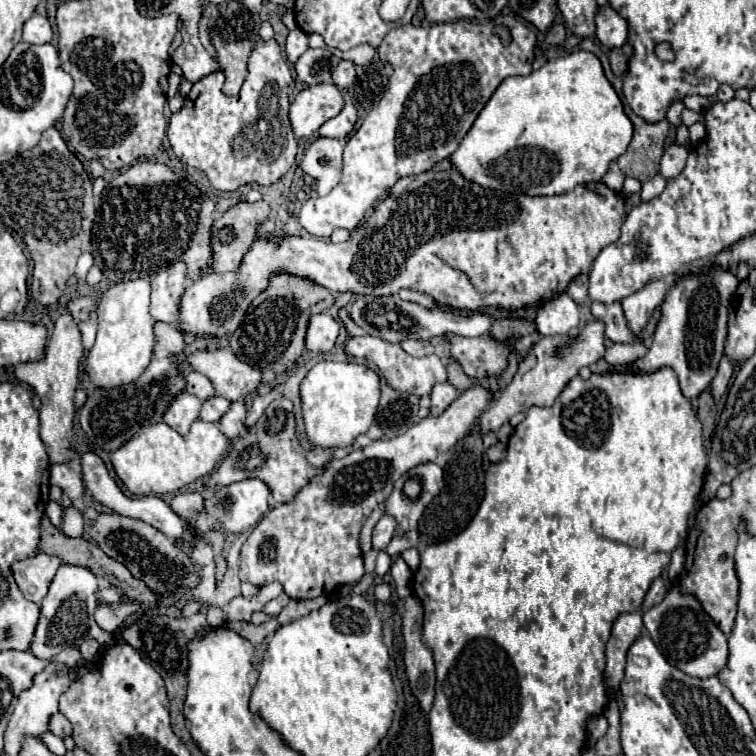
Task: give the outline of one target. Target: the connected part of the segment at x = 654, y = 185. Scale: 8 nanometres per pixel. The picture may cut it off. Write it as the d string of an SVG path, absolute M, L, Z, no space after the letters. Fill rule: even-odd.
M657 174L655 178L651 178L651 180L647 180L645 184L643 184L643 188L641 188L641 200L643 202L649 202L651 198L657 198L663 190L665 190L665 180Z

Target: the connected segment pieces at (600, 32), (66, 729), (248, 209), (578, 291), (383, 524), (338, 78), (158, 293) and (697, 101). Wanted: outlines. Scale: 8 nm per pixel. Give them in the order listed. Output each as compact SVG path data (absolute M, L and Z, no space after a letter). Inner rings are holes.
M603 6L595 14L595 26L597 26L597 38L607 48L623 46L627 40L627 22L611 8Z
M55 712L53 716L51 716L51 722L49 722L49 730L53 732L53 734L57 734L57 736L67 736L67 734L71 734L71 724L69 724L69 720L61 714L61 712Z
M259 200L259 202L239 202L233 208L229 208L221 218L213 222L213 240L211 240L211 266L207 270L213 272L227 272L227 270L237 270L241 264L243 256L247 254L257 228L269 214L269 204Z
M579 274L569 286L567 286L567 294L577 302L583 304L587 300L587 288L589 288L589 276L587 274Z
M383 514L383 518L377 522L375 530L373 530L373 548L375 550L383 550L387 548L387 544L391 542L393 534L395 534L395 518L391 518L389 514Z
M341 60L333 72L333 82L339 88L349 88L355 82L355 64L349 60Z
M175 262L167 270L161 270L151 278L151 316L153 320L167 322L177 328L177 316L179 316L179 298L189 286L189 280L185 276L185 264Z
M699 95L686 96L683 99L683 103L685 107L690 108L698 113L701 113L705 106L706 108L709 106L709 100Z

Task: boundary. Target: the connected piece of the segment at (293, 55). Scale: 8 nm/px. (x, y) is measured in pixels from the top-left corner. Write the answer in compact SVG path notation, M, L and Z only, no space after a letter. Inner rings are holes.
M299 28L291 30L289 36L287 36L287 58L289 62L297 62L297 58L309 48L309 42L307 42L307 34Z

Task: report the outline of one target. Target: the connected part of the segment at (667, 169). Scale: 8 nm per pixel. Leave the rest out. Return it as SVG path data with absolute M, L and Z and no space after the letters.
M679 144L669 146L665 150L665 154L663 154L663 158L661 158L661 170L659 170L659 174L665 180L677 178L683 172L685 160L687 160L687 150L683 146L679 146Z

